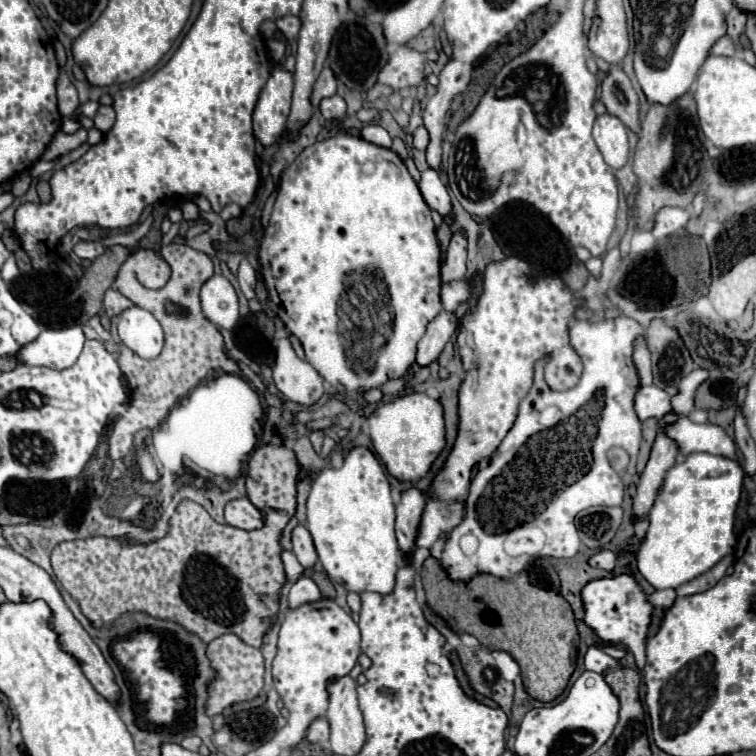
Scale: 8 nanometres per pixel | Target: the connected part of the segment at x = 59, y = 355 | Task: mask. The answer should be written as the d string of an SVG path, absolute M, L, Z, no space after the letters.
M69 326L61 330L45 330L37 340L27 344L23 352L19 352L17 360L29 366L47 366L55 370L63 370L75 364L83 350L85 334L81 326Z

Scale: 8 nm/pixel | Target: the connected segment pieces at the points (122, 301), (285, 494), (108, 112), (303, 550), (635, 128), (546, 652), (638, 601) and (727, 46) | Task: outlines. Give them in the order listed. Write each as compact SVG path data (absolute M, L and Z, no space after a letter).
M107 290L107 292L105 292L105 302L103 302L103 306L105 306L107 316L111 318L111 316L117 316L117 314L121 314L123 310L131 308L133 304L131 304L123 294L119 294L117 290Z
M273 438L267 446L257 448L247 470L247 498L263 512L265 526L261 530L231 530L231 526L209 526L209 512L197 502L183 500L169 520L169 532L149 544L133 544L129 538L91 536L57 544L51 554L51 566L63 588L79 604L93 628L111 626L125 612L145 612L159 620L175 620L187 632L197 634L203 628L221 628L221 634L233 632L249 646L261 646L263 634L275 622L279 608L279 590L285 582L281 562L279 534L295 514L297 506L297 458L287 450L281 438Z
M101 106L93 120L95 120L95 128L99 132L107 132L115 122L115 110L111 106Z
M297 524L291 532L291 544L293 544L293 554L297 556L299 564L303 568L311 568L317 562L317 552L311 540L309 530L303 524Z
M611 66L607 78L603 80L601 100L609 114L617 116L631 132L639 134L639 98L631 86L631 80L619 66Z
M433 556L423 562L421 580L427 604L435 614L443 616L457 634L469 632L477 636L485 648L505 650L517 660L525 690L533 698L551 702L565 690L575 668L579 634L573 610L559 594L557 586L533 586L527 574L519 574L519 578L515 578L521 580L521 594L519 590L513 590L513 582L501 584L497 582L499 578L491 574L477 574L469 582L457 582L447 576L439 560Z
M611 576L603 580L593 580L583 588L583 604L585 604L585 622L591 626L597 636L607 644L625 644L633 656L639 670L645 666L645 642L647 628L651 622L653 606L647 602L645 592L635 582L633 576Z
M725 34L725 36L721 36L721 38L713 44L711 54L715 54L715 56L735 56L735 54L737 54L737 50L735 50L733 40Z

